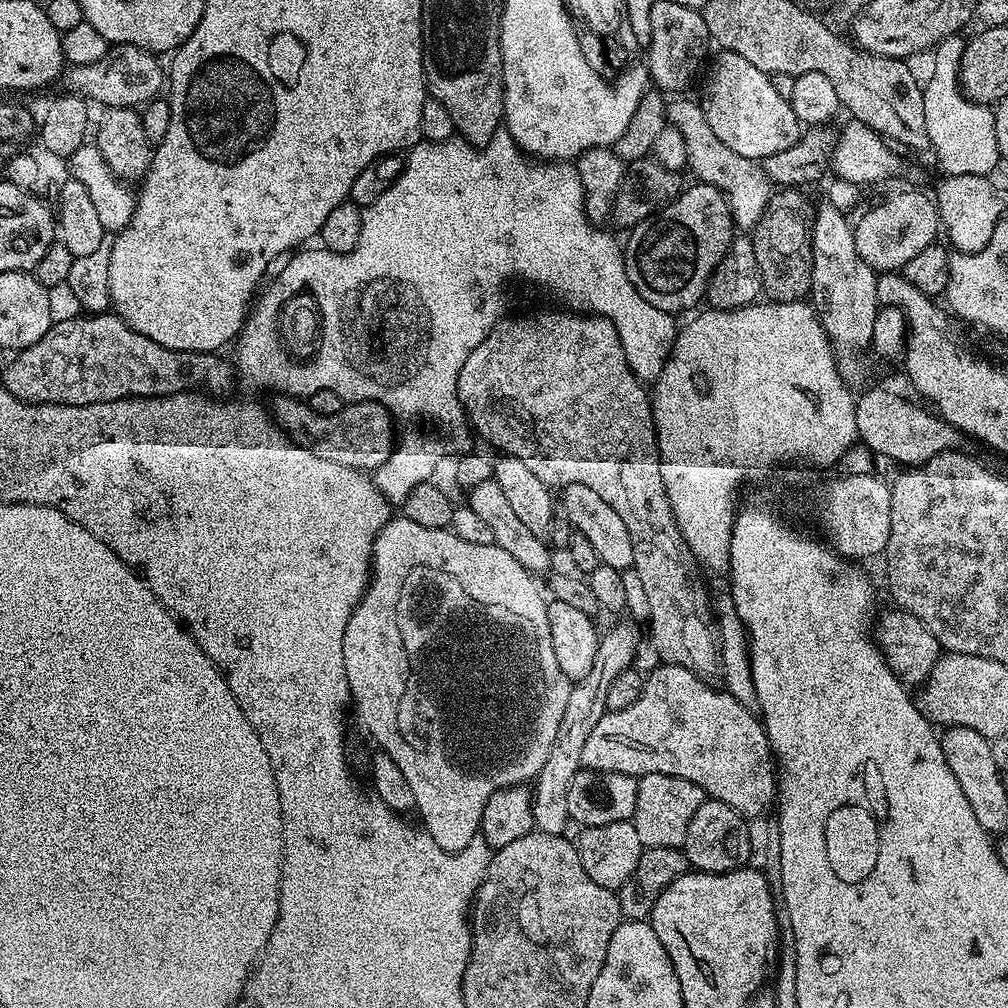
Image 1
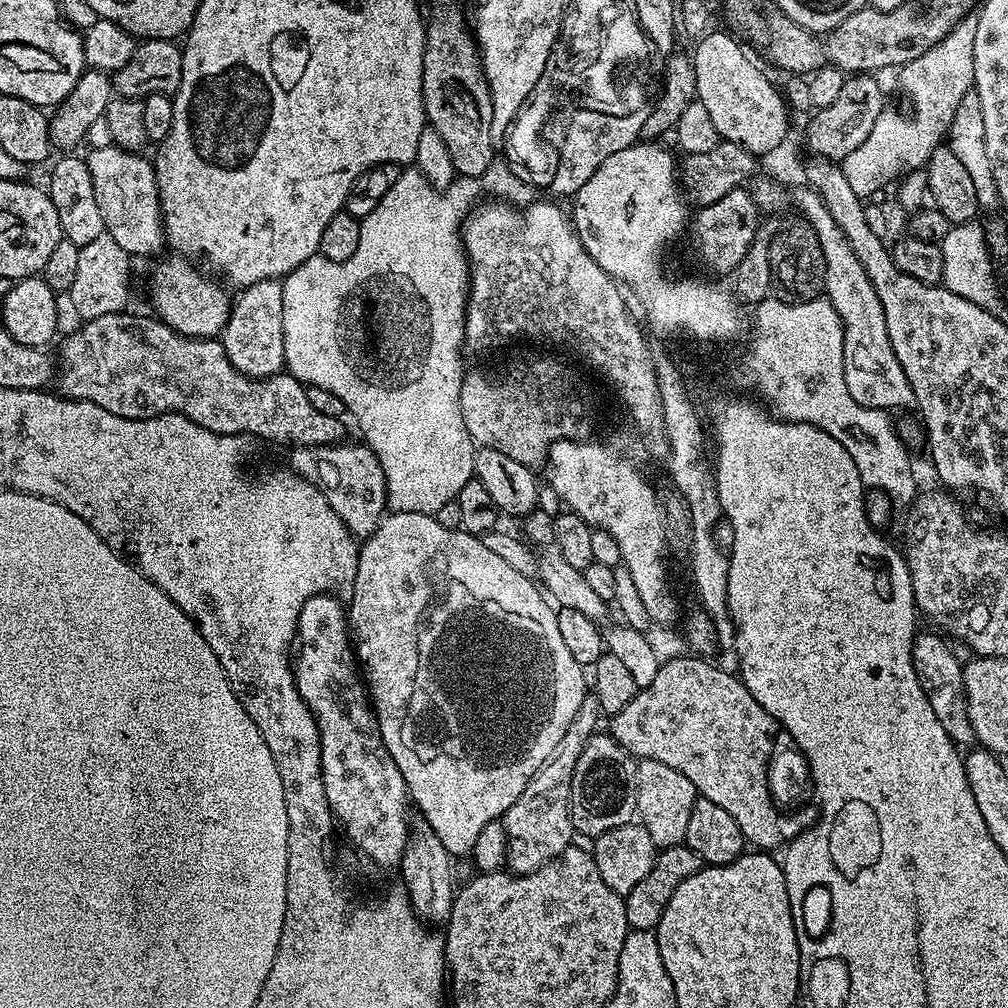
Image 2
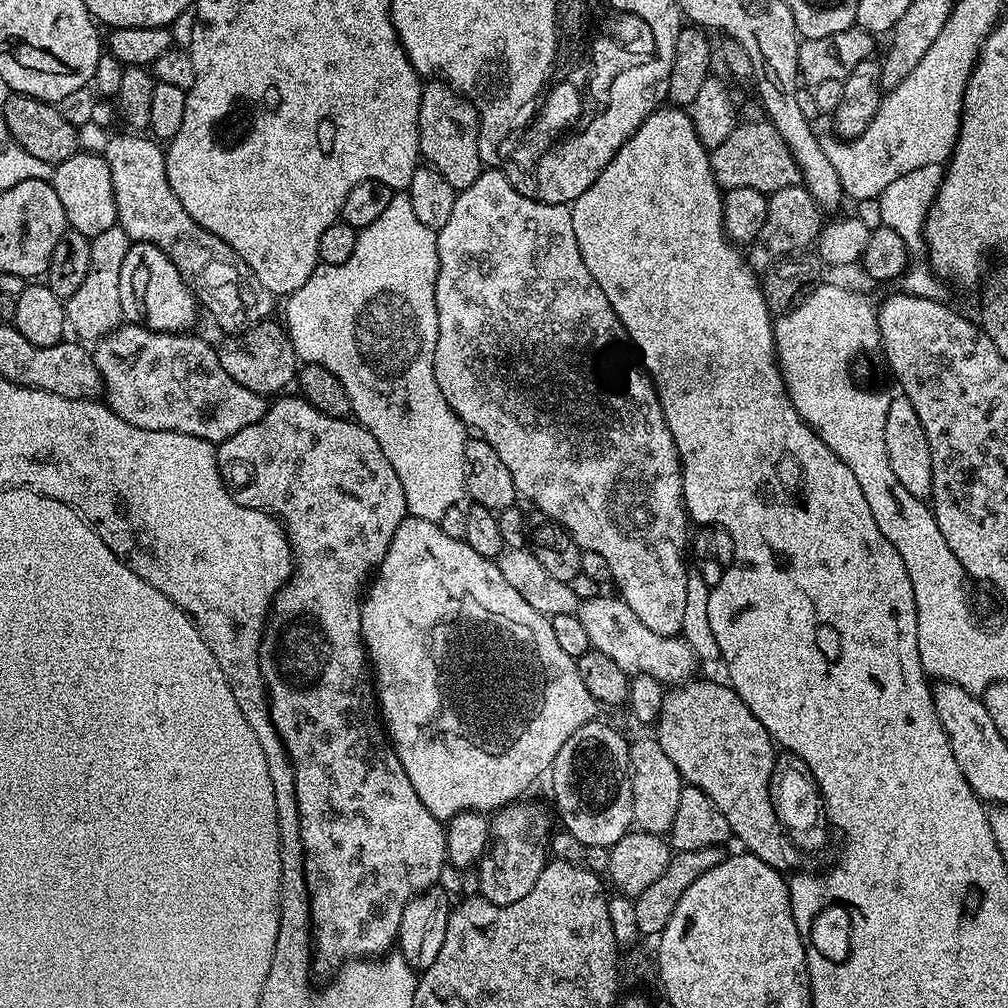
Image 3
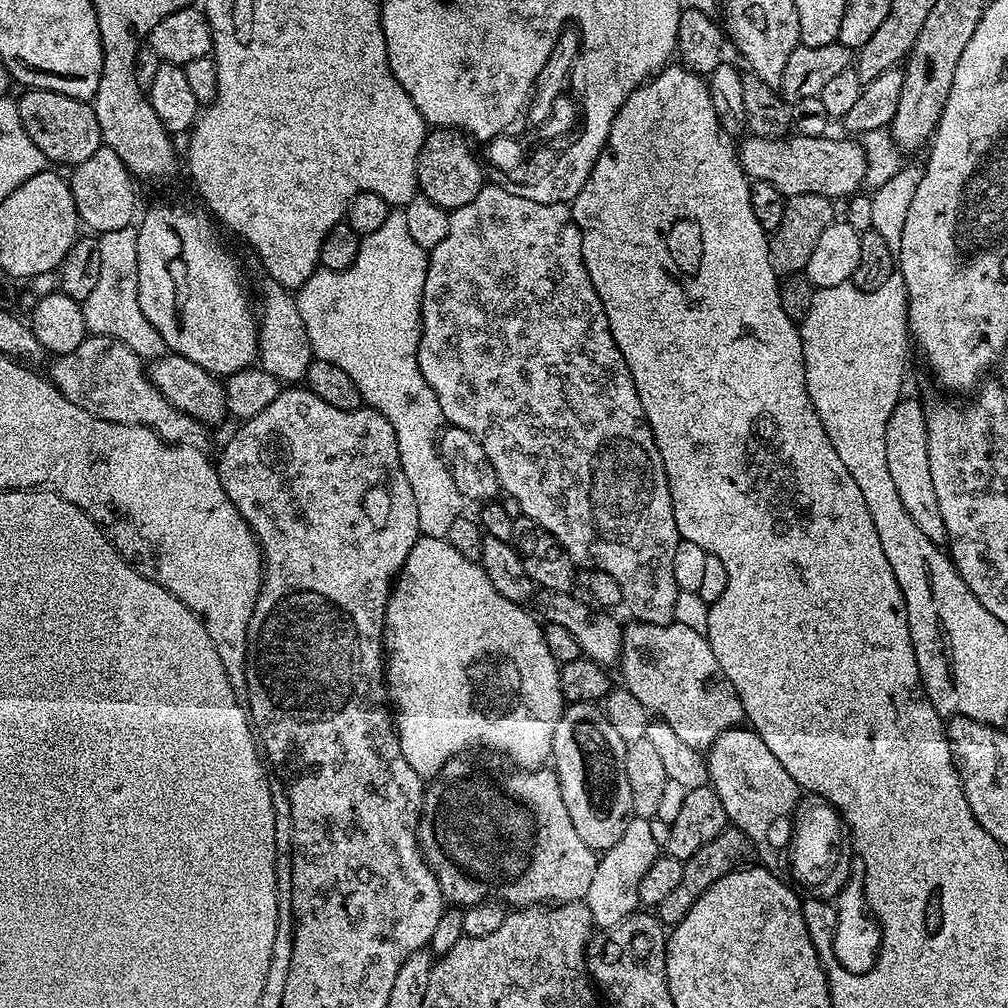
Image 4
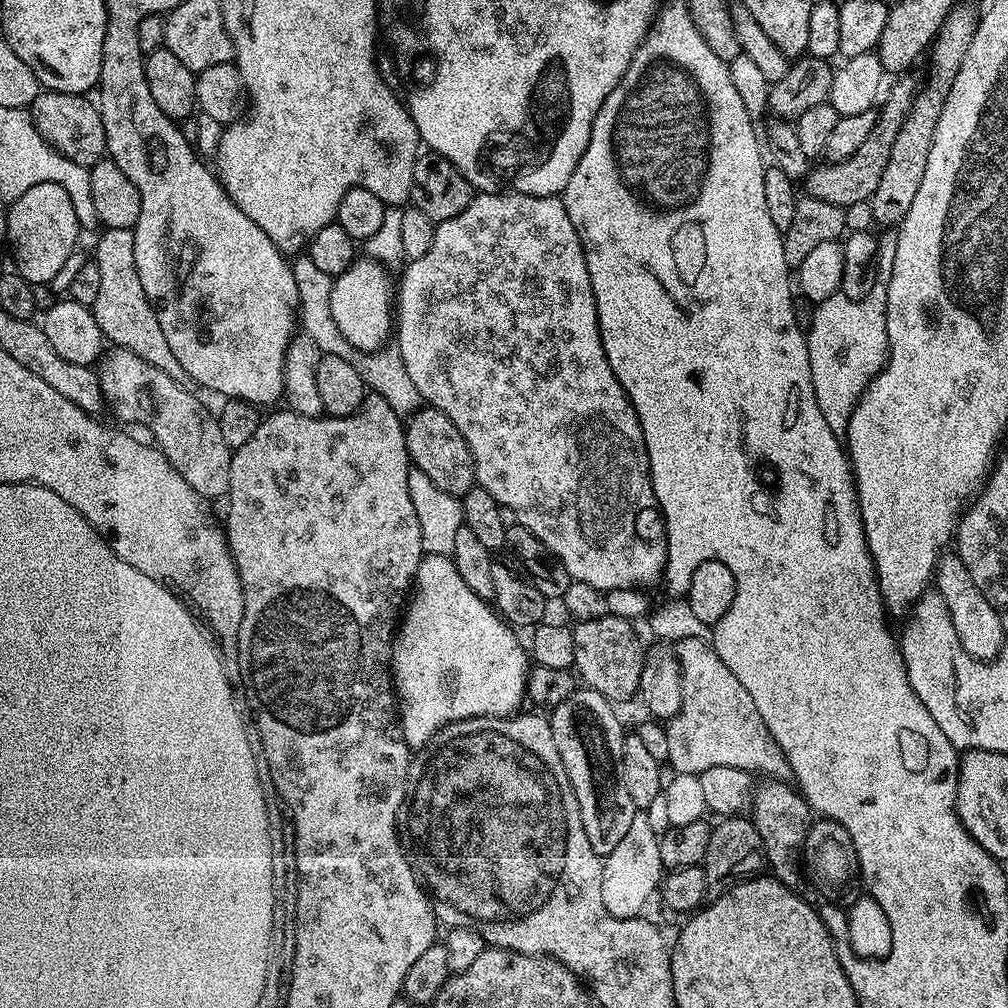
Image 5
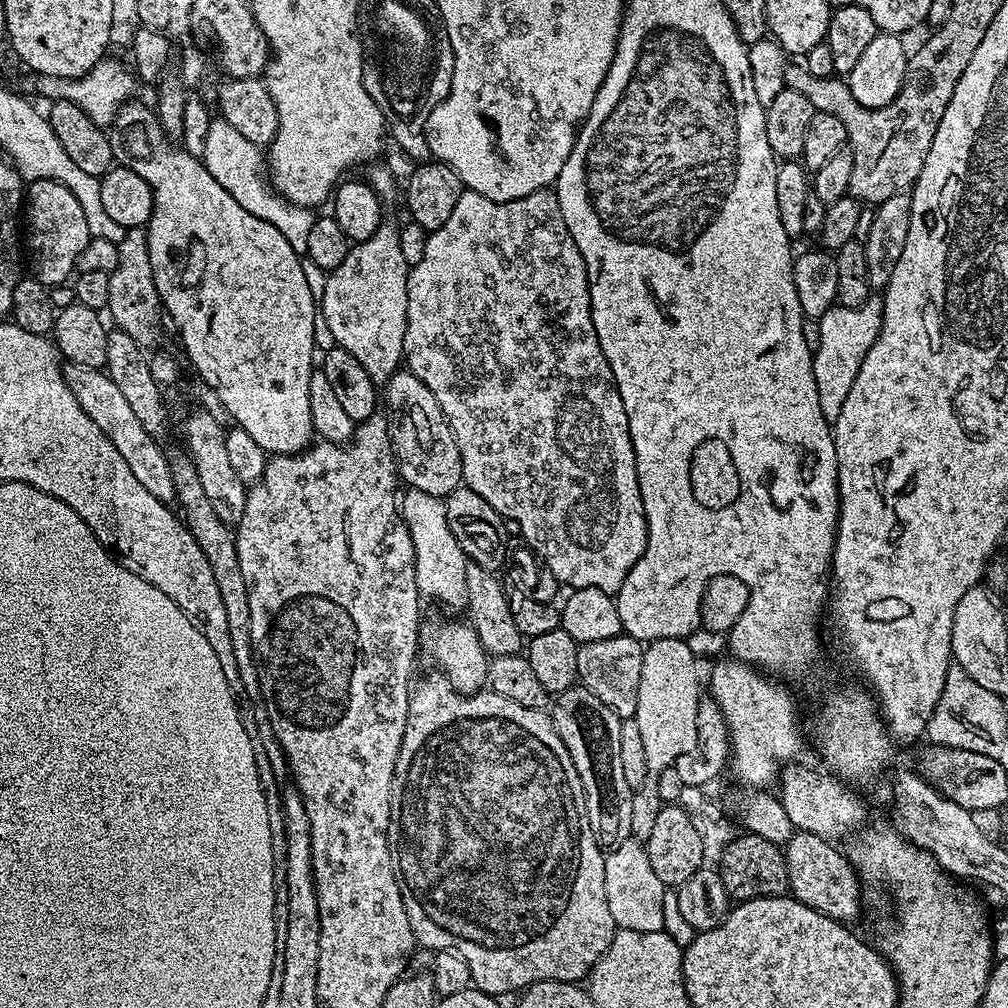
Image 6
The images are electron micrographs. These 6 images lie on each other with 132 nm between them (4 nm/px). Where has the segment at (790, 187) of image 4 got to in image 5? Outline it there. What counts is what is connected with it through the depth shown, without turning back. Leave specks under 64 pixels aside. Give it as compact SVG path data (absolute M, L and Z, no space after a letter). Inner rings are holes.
M904 74L892 88L884 109L879 109L878 119L874 130L870 130L870 138L862 142L858 154L846 158L841 164L831 162L821 163L821 168L813 167L803 181L802 188L805 193L822 202L837 204L838 207L846 209L852 203L871 201L874 190L878 190L878 182L882 182L882 174L886 170L886 164L890 162L890 152L894 150L894 142L898 138L898 130L902 126L904 117L912 108L912 99L916 97L918 84L911 80L911 75Z

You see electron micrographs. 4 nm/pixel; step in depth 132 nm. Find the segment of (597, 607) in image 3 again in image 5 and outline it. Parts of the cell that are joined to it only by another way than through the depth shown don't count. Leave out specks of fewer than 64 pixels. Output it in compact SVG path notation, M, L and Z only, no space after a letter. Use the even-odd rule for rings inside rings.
M686 637L675 645L674 651L680 662L680 681L682 682L682 706L679 716L667 721L667 763L672 764L675 773L699 775L714 766L734 766L738 770L746 770L753 774L762 772L768 780L788 782L792 780L790 762L786 762L786 754L782 754L774 734L770 734L768 724L762 722L760 708L754 706L754 698L742 682L734 674L730 674L730 666L718 658L708 640L697 637Z

